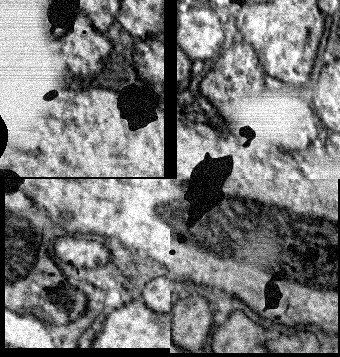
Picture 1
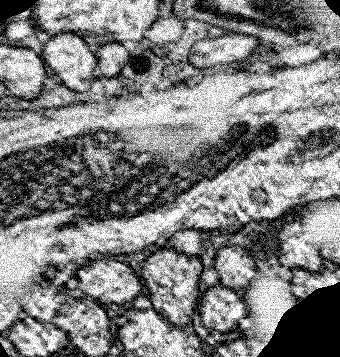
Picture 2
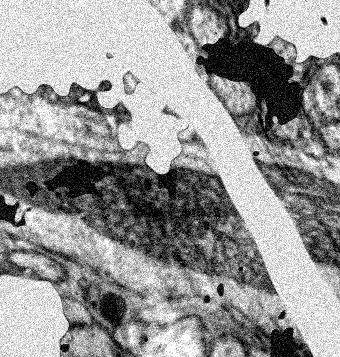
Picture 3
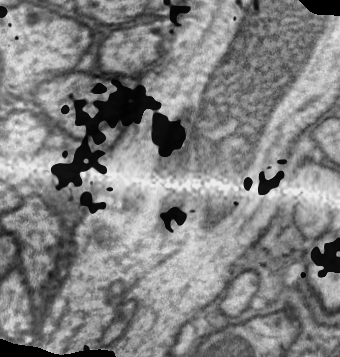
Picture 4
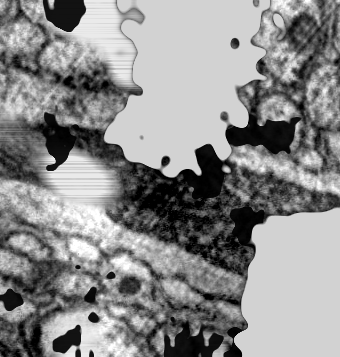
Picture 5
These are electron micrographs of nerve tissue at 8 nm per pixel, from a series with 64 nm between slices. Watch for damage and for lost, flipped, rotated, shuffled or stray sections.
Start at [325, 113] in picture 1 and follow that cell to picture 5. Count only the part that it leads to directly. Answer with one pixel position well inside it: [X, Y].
[323, 97]

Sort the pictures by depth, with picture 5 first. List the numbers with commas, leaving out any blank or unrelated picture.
5, 3, 2, 4, 1

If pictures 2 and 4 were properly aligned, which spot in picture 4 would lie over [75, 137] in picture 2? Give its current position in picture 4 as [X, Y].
[262, 134]

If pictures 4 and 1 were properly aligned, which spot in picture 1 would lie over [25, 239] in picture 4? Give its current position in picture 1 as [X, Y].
[67, 41]

